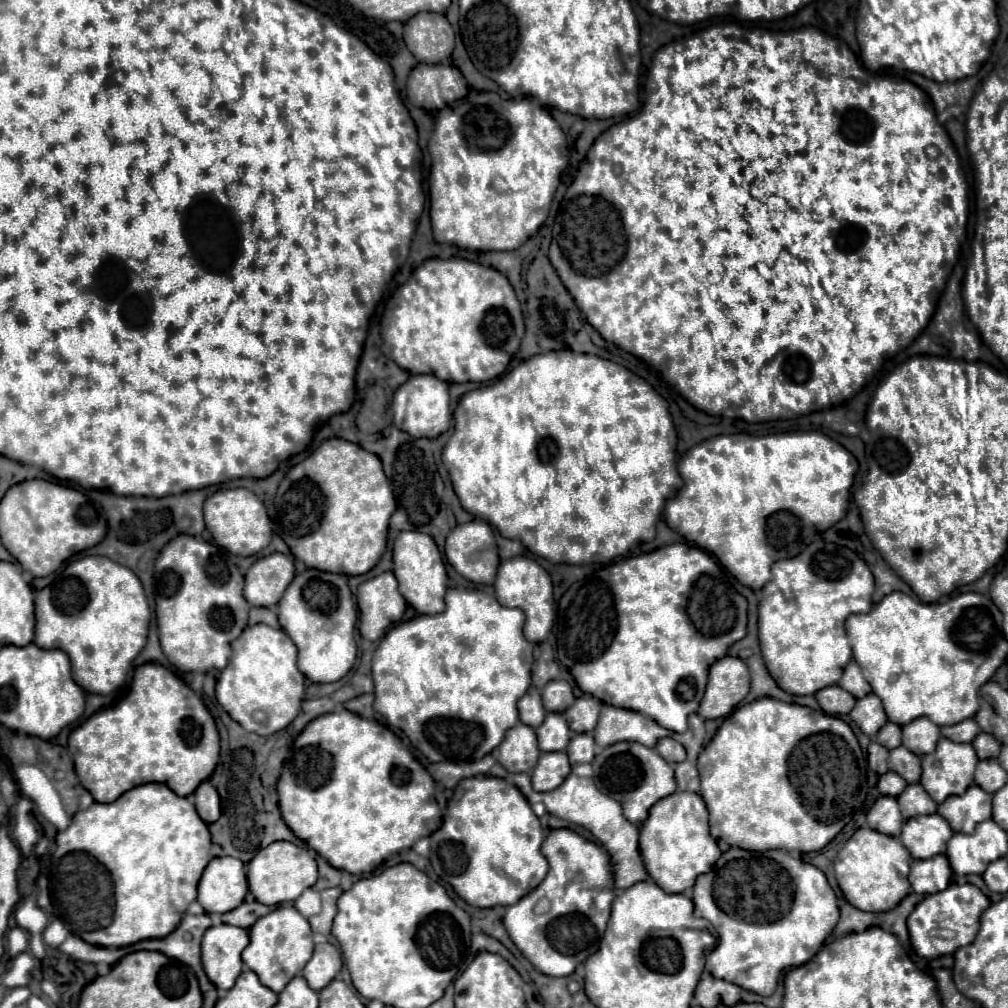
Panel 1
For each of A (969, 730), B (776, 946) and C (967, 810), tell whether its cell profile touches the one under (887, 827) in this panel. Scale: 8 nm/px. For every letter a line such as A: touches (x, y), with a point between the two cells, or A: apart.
A: apart
B: apart
C: apart

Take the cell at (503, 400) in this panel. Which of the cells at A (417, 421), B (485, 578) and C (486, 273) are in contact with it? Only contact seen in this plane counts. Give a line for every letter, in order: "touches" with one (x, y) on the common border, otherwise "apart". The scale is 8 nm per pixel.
A: touches (452, 417)
B: touches (486, 522)
C: touches (491, 379)

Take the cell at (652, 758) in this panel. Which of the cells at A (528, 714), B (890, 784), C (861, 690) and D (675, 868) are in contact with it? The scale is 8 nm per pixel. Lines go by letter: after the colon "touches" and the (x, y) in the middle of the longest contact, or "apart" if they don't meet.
A: apart
B: apart
C: apart
D: touches (653, 805)

